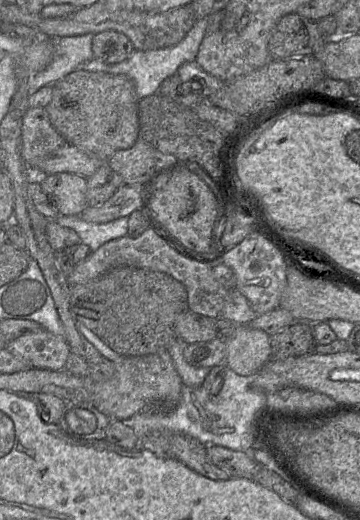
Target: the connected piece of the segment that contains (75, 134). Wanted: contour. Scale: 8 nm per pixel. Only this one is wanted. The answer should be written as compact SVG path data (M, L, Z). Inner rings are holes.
M78 68L52 86L52 100L45 110L68 144L107 161L116 151L131 148L140 138L140 99L130 77Z

